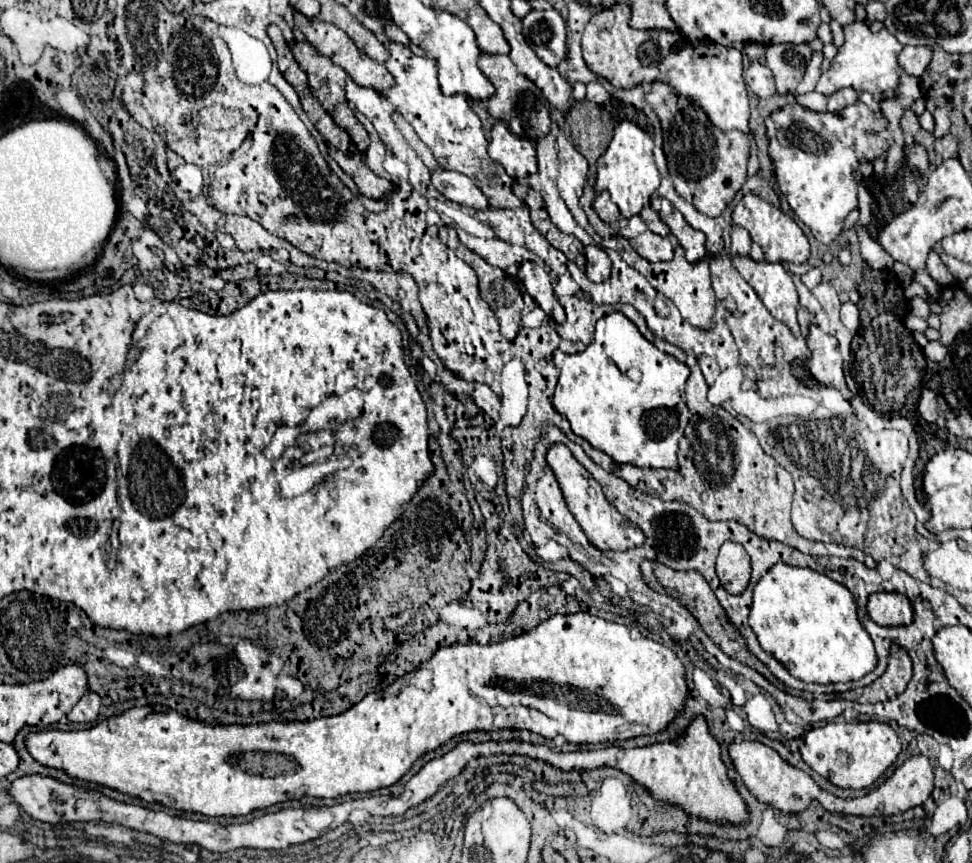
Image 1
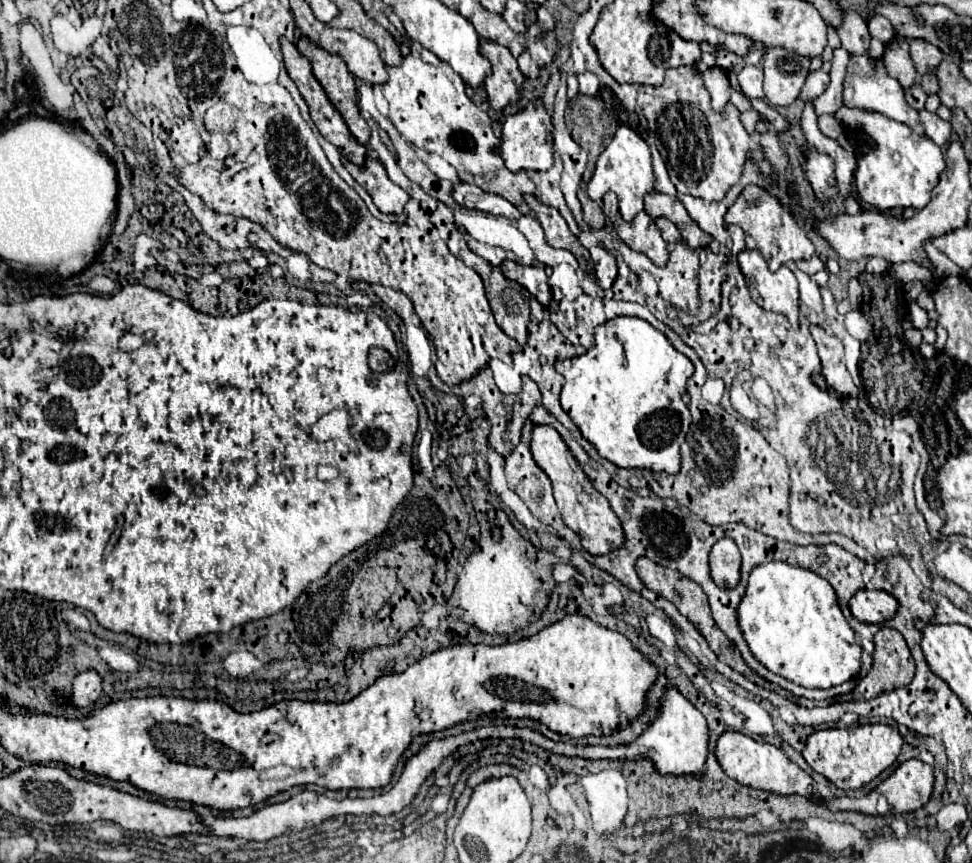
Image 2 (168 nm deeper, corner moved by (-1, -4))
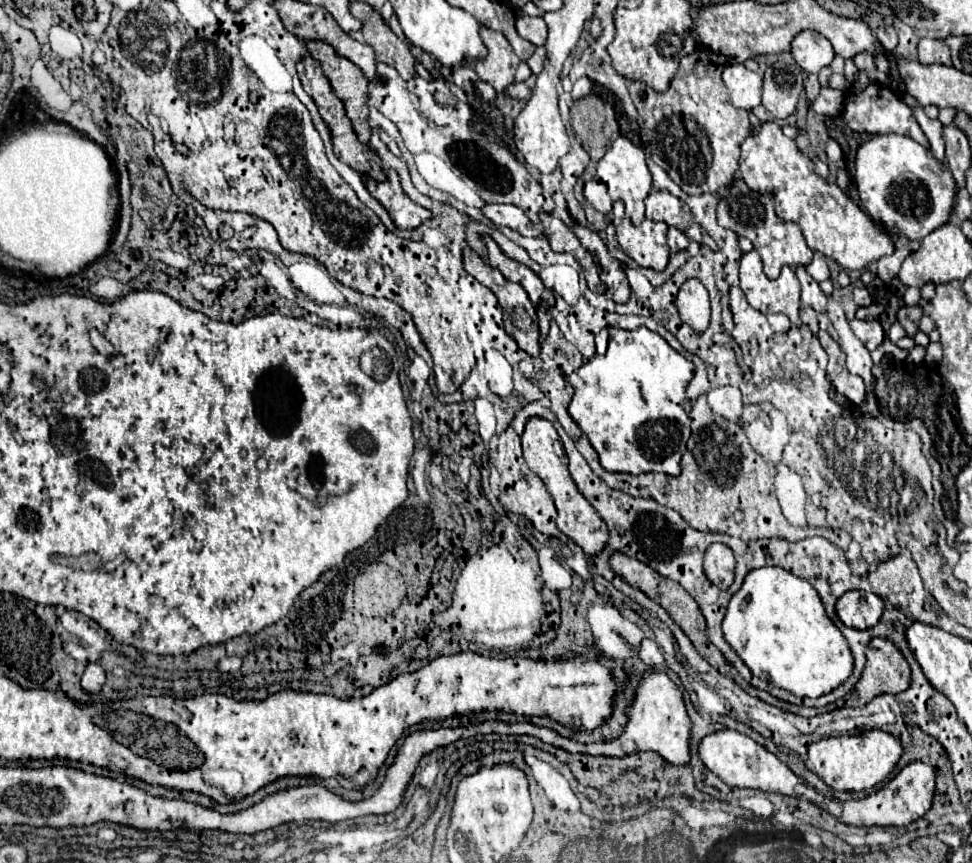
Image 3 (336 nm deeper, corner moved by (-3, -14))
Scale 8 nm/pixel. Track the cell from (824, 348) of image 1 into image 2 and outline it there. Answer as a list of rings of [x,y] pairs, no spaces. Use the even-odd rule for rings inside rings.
[[[810,326],[810,332],[816,340],[818,354],[822,360],[822,376],[826,378],[828,386],[832,386],[838,394],[844,396],[858,396],[858,388],[852,382],[850,372],[844,364],[844,346],[836,336],[830,336],[820,326]]]

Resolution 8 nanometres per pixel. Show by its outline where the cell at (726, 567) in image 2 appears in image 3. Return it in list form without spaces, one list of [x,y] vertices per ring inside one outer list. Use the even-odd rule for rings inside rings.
[[[724,544],[708,546],[704,556],[704,572],[712,584],[716,584],[720,590],[728,590],[728,586],[734,582],[734,570],[736,560],[728,546]]]

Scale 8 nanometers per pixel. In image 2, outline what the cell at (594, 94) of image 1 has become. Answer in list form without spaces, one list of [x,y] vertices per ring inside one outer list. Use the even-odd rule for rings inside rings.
[[[582,72],[582,74],[578,74],[576,78],[578,78],[578,84],[580,84],[580,92],[582,92],[582,94],[590,94],[590,96],[592,96],[592,94],[598,92],[600,82],[598,82],[596,74],[592,74],[592,72]]]

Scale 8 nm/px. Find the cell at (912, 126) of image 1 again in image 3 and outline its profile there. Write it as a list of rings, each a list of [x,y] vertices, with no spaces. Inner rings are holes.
[[[868,84],[864,90],[856,92],[850,90],[846,94],[846,102],[844,102],[844,120],[846,124],[856,130],[856,132],[870,132],[870,134],[900,134],[900,136],[908,136],[916,142],[920,142],[922,146],[928,146],[928,140],[924,136],[924,132],[920,130],[912,110],[902,104],[900,98],[894,96],[892,90],[878,86],[878,84]]]

